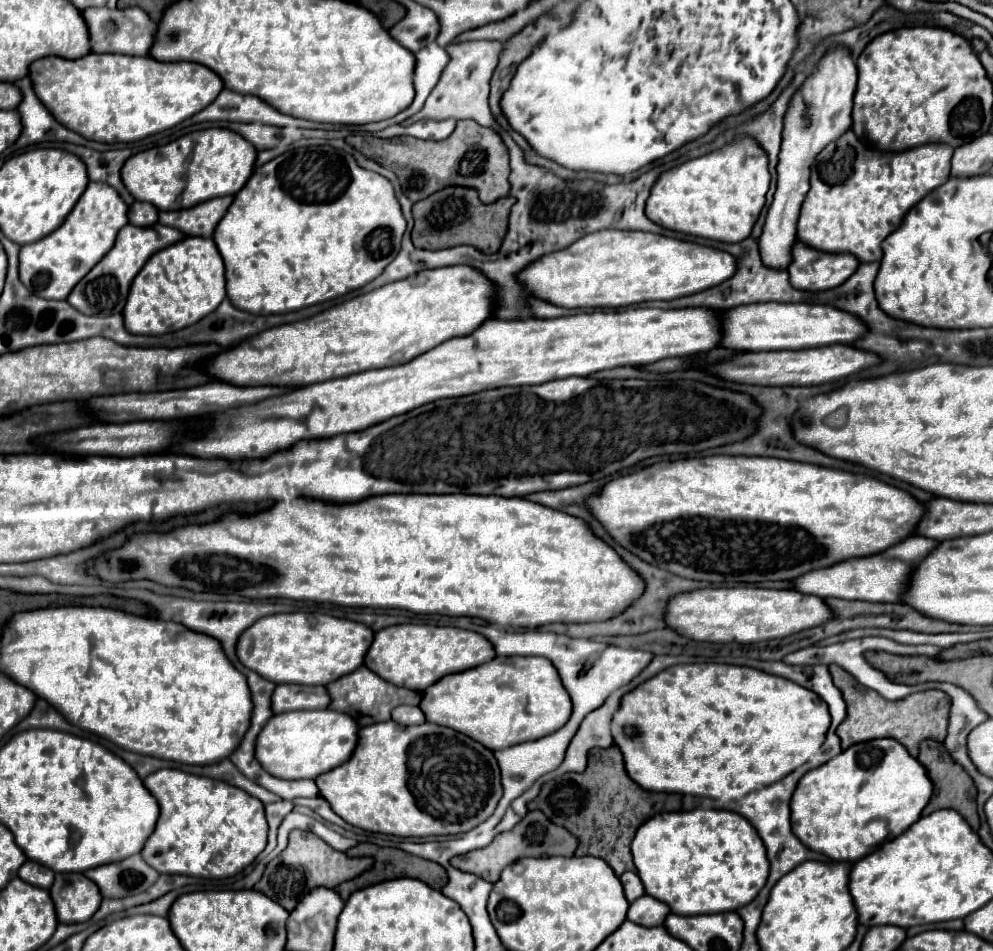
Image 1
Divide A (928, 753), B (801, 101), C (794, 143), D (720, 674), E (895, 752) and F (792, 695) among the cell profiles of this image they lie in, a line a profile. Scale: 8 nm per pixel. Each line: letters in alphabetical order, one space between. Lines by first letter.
A
B C
D F
E

